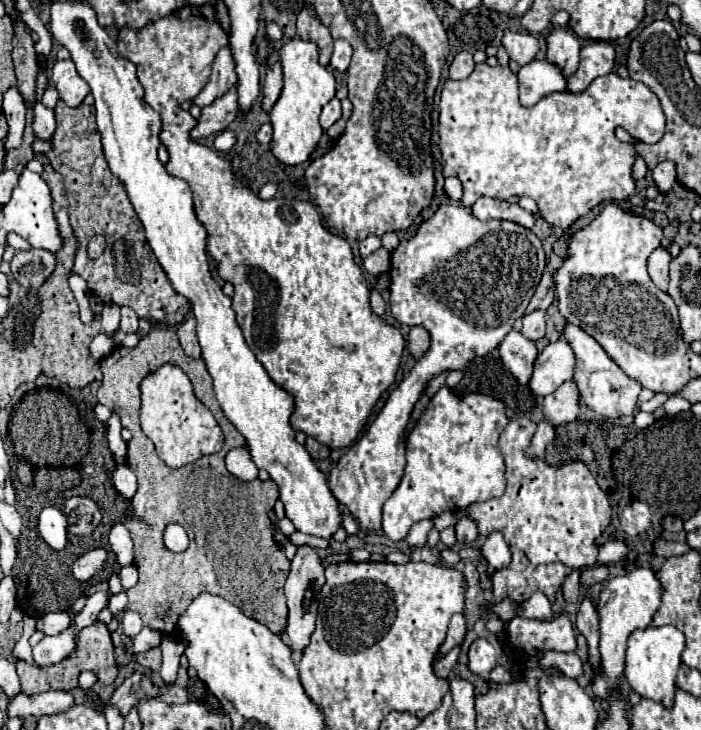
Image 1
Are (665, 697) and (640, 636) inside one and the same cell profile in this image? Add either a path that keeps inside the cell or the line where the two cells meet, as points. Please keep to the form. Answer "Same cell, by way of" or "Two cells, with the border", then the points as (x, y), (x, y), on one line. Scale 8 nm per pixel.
Same cell, by way of (666, 686), (646, 666)

